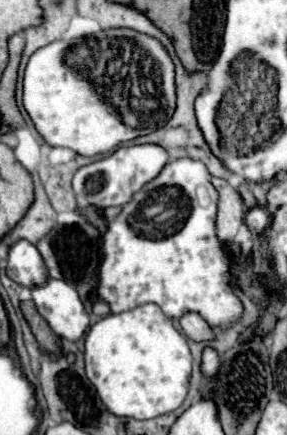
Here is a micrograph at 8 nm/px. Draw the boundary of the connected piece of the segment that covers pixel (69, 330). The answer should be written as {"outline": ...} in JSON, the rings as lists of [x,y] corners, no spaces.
{"outline":[[[49,279],[45,287],[33,289],[31,293],[39,313],[59,337],[77,341],[87,333],[91,325],[89,313],[85,311],[75,287],[57,279]]]}

